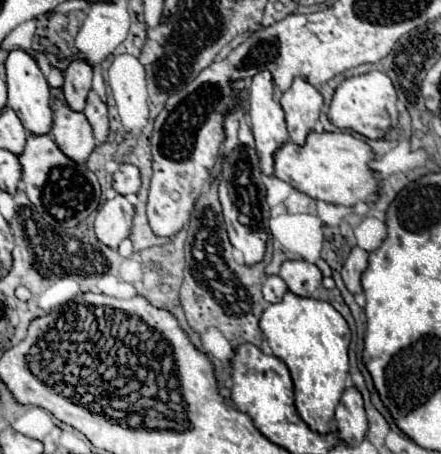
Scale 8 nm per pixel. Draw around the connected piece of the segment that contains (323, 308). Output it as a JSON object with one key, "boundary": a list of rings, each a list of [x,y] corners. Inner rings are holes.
{"boundary":[[[285,293],[279,303],[269,305],[259,321],[273,355],[285,361],[295,385],[295,407],[299,417],[315,433],[329,433],[333,429],[335,407],[345,391],[345,379],[349,369],[349,341],[351,331],[347,321],[327,301],[305,299],[293,293]]]}

